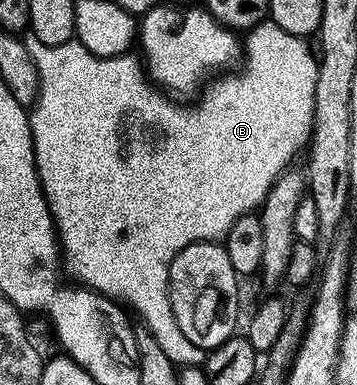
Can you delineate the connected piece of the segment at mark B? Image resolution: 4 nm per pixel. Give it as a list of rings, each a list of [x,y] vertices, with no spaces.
[[[269,20],[261,22],[245,35],[244,62],[246,58],[246,67],[239,74],[226,72],[207,81],[197,95],[198,106],[190,107],[177,106],[174,103],[177,101],[173,97],[167,96],[159,87],[153,85],[139,59],[137,62],[136,59],[130,58],[131,56],[101,58],[88,52],[88,48],[84,48],[84,44],[77,40],[55,46],[40,44],[33,40],[26,42],[28,52],[38,69],[38,96],[29,111],[30,131],[34,141],[34,165],[38,171],[38,181],[42,184],[42,195],[46,197],[46,203],[50,205],[50,216],[54,220],[54,229],[58,235],[60,258],[64,263],[65,273],[67,270],[78,281],[75,283],[111,300],[117,300],[131,311],[134,309],[139,314],[137,317],[140,322],[151,330],[152,336],[159,341],[160,348],[178,368],[202,366],[204,351],[196,348],[196,344],[192,344],[192,340],[184,336],[180,324],[176,324],[176,316],[172,316],[170,265],[180,251],[192,244],[218,242],[225,239],[226,233],[230,231],[232,224],[236,224],[239,216],[261,207],[270,186],[289,167],[286,165],[293,160],[294,153],[301,146],[303,149],[314,124],[314,93],[318,75],[318,60],[311,43],[310,46],[308,43],[306,38],[298,38],[294,34],[284,32],[284,28],[280,28],[274,22]]]

